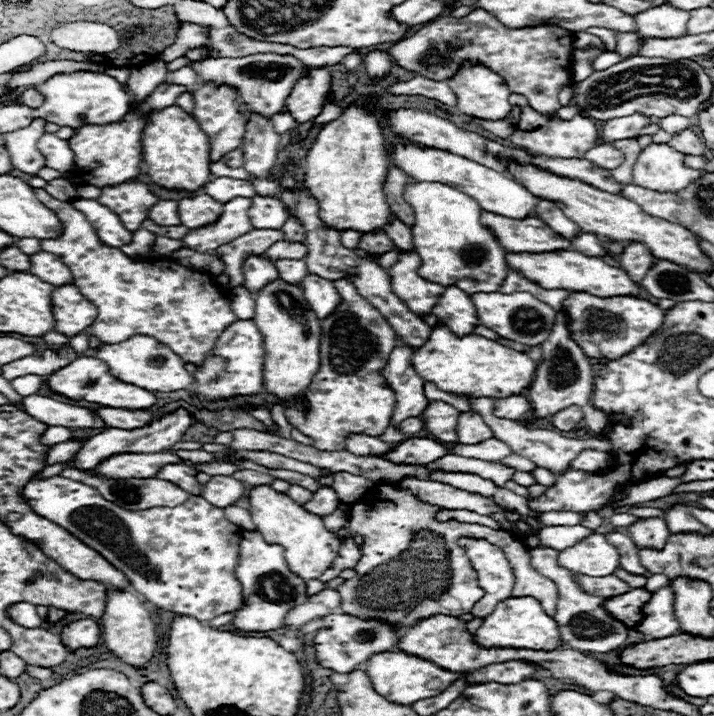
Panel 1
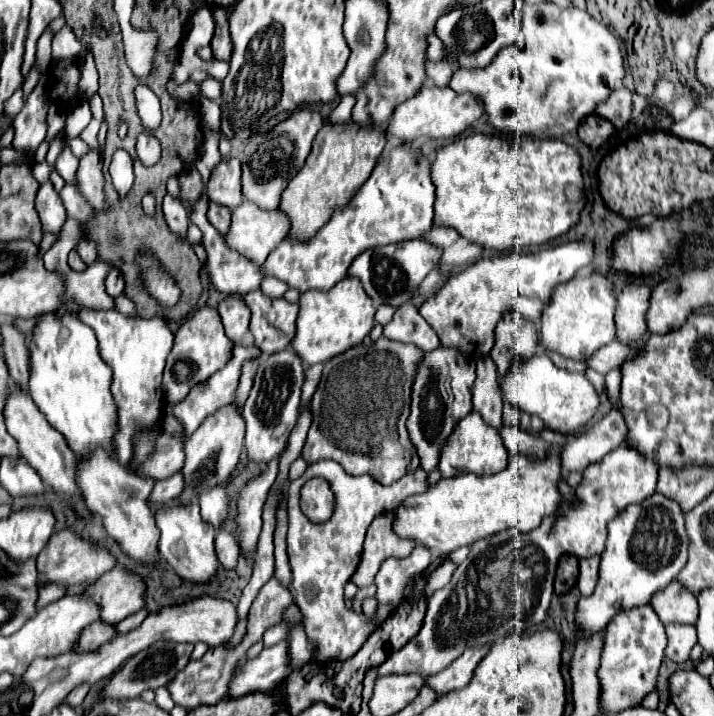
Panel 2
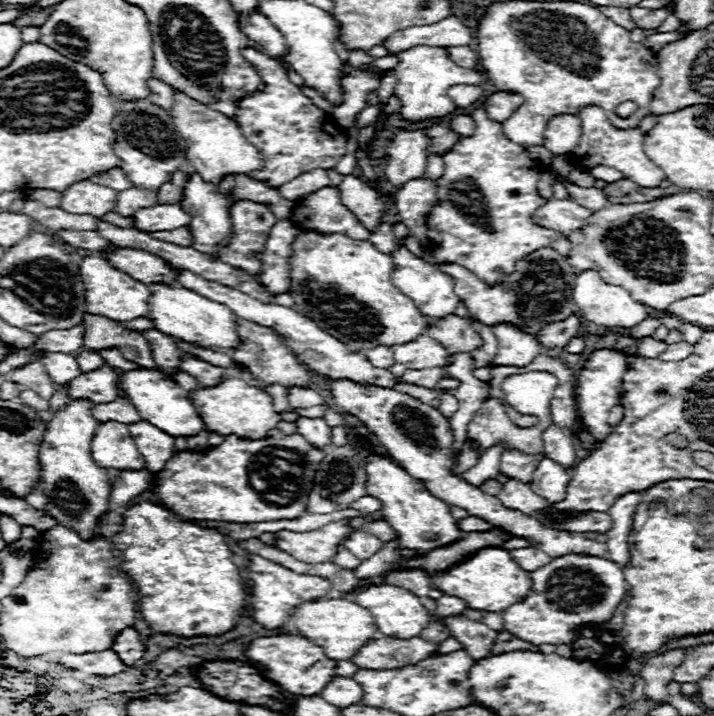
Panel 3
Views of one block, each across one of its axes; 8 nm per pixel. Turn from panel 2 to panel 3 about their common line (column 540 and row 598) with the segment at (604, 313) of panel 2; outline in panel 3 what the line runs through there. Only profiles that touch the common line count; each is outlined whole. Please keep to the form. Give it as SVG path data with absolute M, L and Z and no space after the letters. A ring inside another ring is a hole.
M326 596L326 598L302 602L294 608L290 620L304 636L310 636L310 640L314 640L318 646L322 646L326 656L332 660L350 660L350 656L354 656L354 652L358 652L358 648L362 648L362 644L378 632L378 628L374 624L374 616L366 608L362 608L356 602L350 602L346 598L328 598Z

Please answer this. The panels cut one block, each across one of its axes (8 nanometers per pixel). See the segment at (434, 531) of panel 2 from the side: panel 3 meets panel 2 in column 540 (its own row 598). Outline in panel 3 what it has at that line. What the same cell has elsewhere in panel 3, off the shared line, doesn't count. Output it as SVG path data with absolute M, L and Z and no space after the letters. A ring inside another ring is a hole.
M482 548L448 568L446 572L432 574L430 584L448 596L462 598L468 604L468 608L484 612L500 612L502 608L508 608L510 604L522 600L522 596L526 596L526 592L532 588L528 572L518 568L510 552L504 548Z

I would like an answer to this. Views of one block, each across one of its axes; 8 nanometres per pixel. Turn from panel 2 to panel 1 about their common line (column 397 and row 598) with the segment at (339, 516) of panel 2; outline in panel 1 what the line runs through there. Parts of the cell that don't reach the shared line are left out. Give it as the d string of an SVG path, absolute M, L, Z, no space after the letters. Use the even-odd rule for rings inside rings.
M460 538L458 544L466 548L470 562L478 574L478 584L486 590L486 596L472 608L472 616L486 618L498 600L506 600L514 588L512 568L500 548L490 544L488 540L476 538Z

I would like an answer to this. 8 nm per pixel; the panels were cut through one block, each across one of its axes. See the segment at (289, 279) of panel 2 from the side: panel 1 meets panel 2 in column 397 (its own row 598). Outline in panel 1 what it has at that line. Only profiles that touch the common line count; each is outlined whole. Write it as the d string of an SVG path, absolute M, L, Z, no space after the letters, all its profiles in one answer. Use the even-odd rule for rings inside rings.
M52 476L44 480L30 480L22 490L22 498L34 506L34 512L38 512L38 516L54 520L54 524L60 524L72 536L78 536L78 540L90 544L90 548L110 560L110 564L126 574L126 578L132 582L130 588L134 592L142 594L148 602L156 604L162 610L208 622L220 614L236 612L242 604L242 586L236 578L242 528L228 522L224 518L224 510L212 506L202 496L190 496L184 504L174 508L158 506L148 510L124 510L114 502L102 498L102 494L92 486L62 476Z

